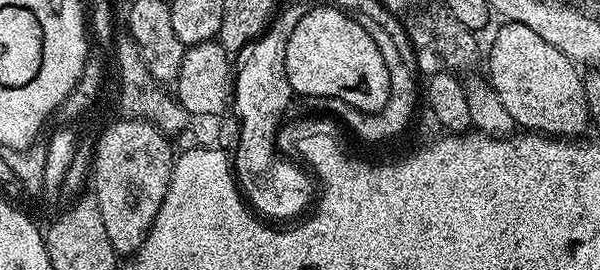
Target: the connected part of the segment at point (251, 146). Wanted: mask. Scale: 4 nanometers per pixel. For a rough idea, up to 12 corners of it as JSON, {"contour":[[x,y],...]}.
{"contour":[[239,123],[232,168],[261,216],[290,219],[312,183],[276,153],[280,127]]}

